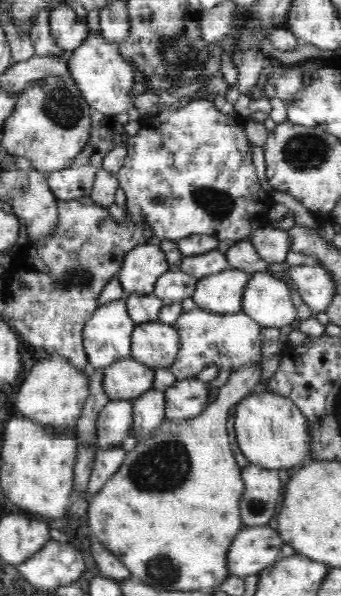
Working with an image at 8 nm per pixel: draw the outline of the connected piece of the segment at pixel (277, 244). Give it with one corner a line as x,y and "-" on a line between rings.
270,224
258,228
250,235
250,240
260,257
268,263
285,262
292,245
288,230

